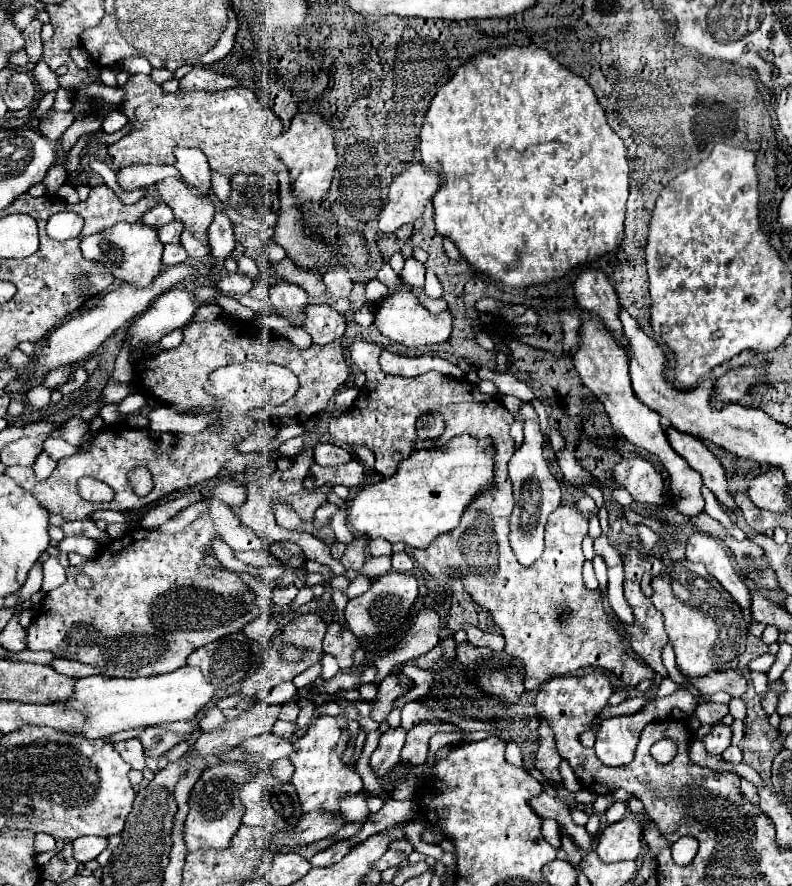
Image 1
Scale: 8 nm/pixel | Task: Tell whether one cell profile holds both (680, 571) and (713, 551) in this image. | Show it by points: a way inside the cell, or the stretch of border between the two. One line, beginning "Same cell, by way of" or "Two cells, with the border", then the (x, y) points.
Two cells, with the border (687, 559), (692, 563), (703, 563), (707, 572), (728, 593), (731, 593), (736, 602)

